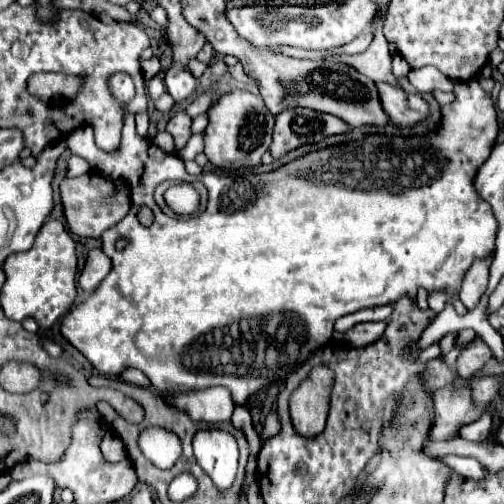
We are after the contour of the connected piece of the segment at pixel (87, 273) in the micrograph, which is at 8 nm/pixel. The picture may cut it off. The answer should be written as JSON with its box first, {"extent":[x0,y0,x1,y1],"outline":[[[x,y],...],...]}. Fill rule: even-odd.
{"extent":[78,248,111,292],"outline":[[[93,248],[87,254],[85,266],[78,277],[78,285],[83,288],[83,292],[91,292],[109,274],[109,270],[111,270],[111,260],[103,254],[101,248]]]}

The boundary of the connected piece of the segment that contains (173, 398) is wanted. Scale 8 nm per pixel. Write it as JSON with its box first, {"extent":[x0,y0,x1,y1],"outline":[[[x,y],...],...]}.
{"extent":[165,388,235,422],"outline":[[[207,388],[199,392],[171,394],[165,396],[169,406],[185,410],[195,422],[225,422],[231,418],[235,404],[227,392],[227,388]]]}

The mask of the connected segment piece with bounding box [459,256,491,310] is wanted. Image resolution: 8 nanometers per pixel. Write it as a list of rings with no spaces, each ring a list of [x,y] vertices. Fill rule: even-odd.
[[[491,256],[487,260],[475,260],[475,264],[465,274],[463,286],[461,286],[461,302],[471,310],[477,306],[479,298],[487,290],[487,272],[491,266]]]

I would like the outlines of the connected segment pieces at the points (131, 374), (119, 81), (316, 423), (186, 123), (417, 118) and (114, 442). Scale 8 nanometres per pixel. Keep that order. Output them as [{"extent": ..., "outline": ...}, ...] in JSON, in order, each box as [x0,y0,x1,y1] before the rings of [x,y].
[{"extent":[121,370,151,386],"outline":[[[127,370],[127,372],[123,372],[121,378],[135,384],[135,386],[151,386],[151,382],[139,370]]]},{"extent":[109,74,133,100],"outline":[[[115,74],[115,78],[111,78],[109,84],[119,100],[129,100],[133,96],[133,80],[127,74]]]},{"extent":[289,364,335,436],"outline":[[[319,364],[309,372],[309,382],[303,382],[291,394],[289,408],[293,416],[295,430],[313,432],[313,436],[321,434],[325,428],[325,420],[329,414],[329,394],[335,382],[335,374],[329,366]]]},{"extent":[167,110,193,152],"outline":[[[185,110],[173,112],[171,120],[167,122],[167,132],[173,134],[177,152],[179,152],[179,150],[187,144],[187,140],[191,138],[191,124],[193,124],[193,118],[191,118]]]},{"extent":[377,82,429,126],"outline":[[[385,82],[377,84],[381,104],[385,112],[395,120],[399,126],[417,126],[429,116],[429,104],[423,96],[407,94],[403,90],[397,90]]]},{"extent":[101,431,127,462],"outline":[[[106,431],[101,440],[101,452],[103,452],[103,458],[107,462],[121,462],[125,460],[127,455],[121,440],[117,436],[113,436],[113,432]]]}]

